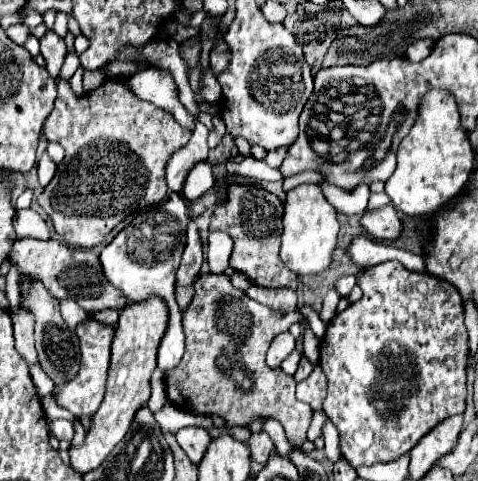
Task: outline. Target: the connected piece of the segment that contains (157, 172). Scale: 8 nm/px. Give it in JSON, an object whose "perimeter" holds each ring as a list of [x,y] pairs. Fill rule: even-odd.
{"perimeter":[[[123,78],[107,80],[93,92],[75,96],[67,80],[59,80],[55,108],[43,124],[45,138],[57,142],[65,148],[65,158],[57,166],[53,180],[45,186],[39,196],[39,206],[49,214],[55,230],[63,240],[75,248],[93,248],[107,240],[107,236],[123,222],[139,214],[149,206],[155,206],[167,198],[165,166],[173,152],[183,148],[191,130],[175,122],[175,118],[165,110],[151,110],[149,102],[139,100],[125,88]],[[127,148],[133,164],[127,164]]]}

